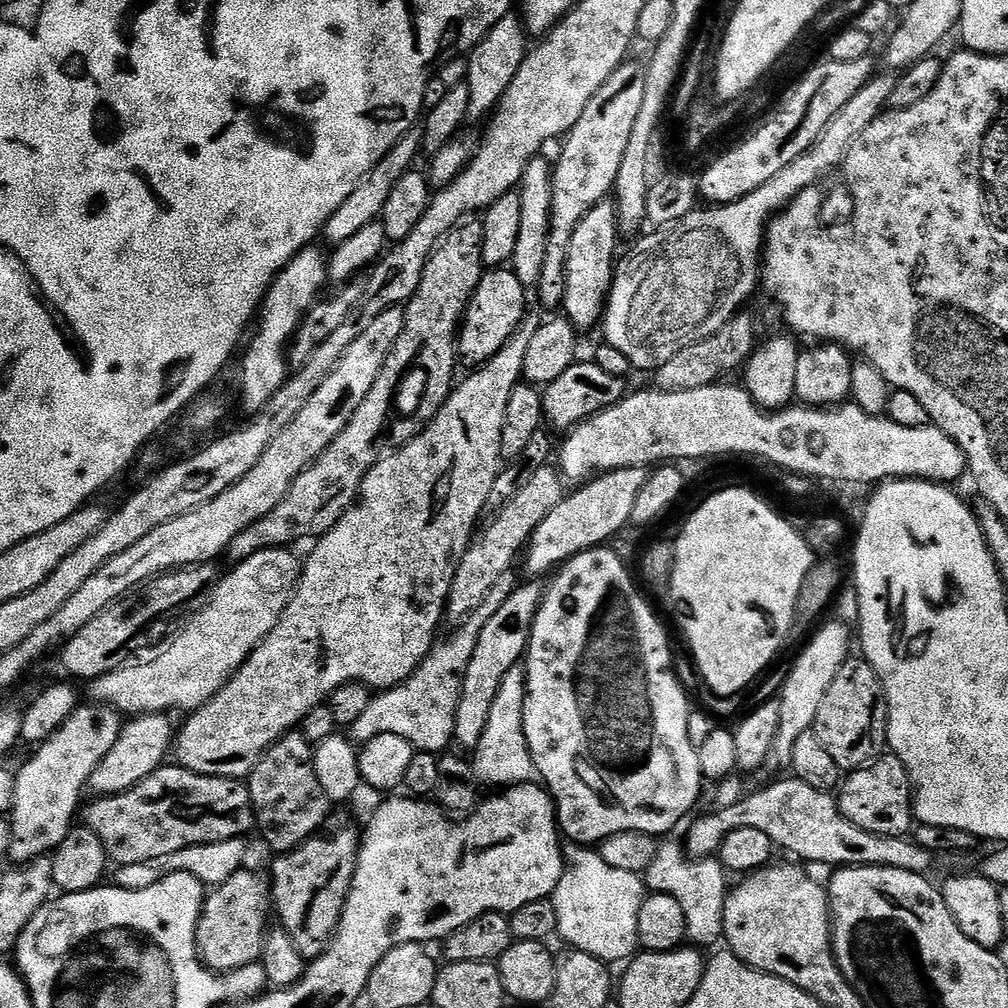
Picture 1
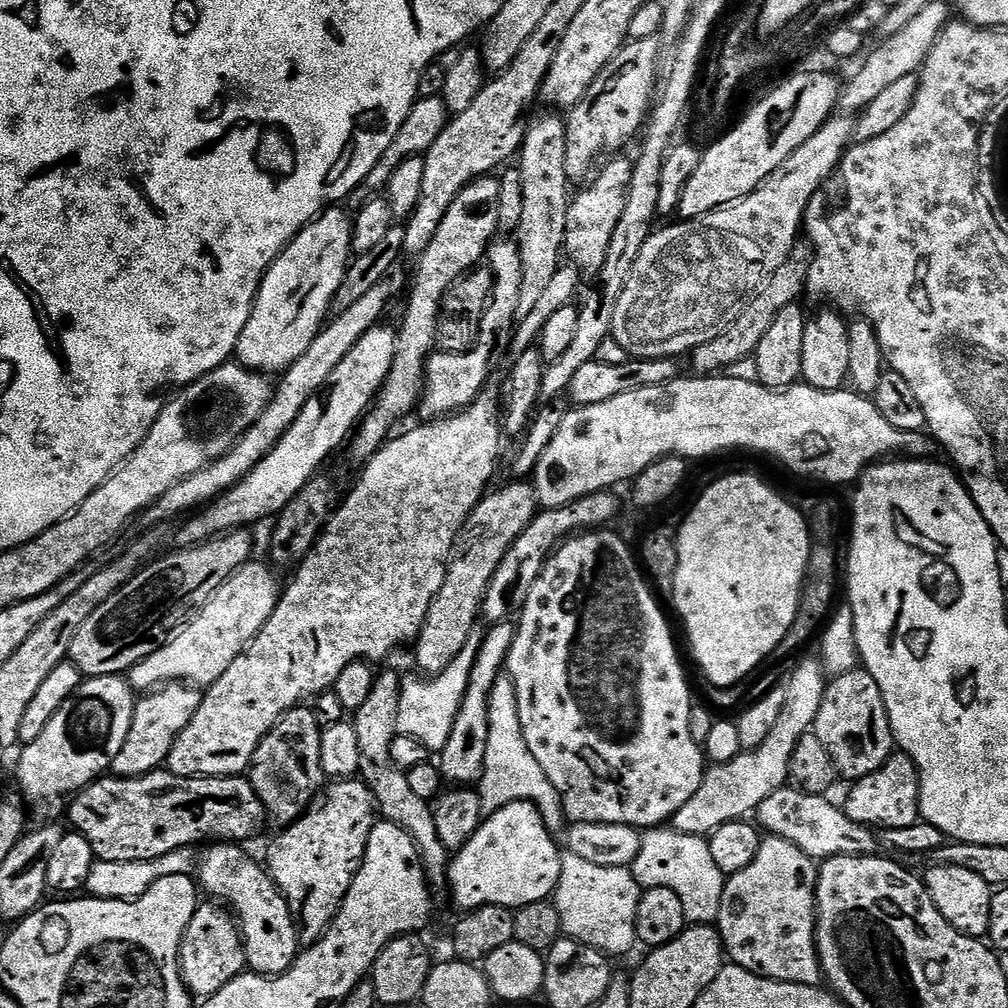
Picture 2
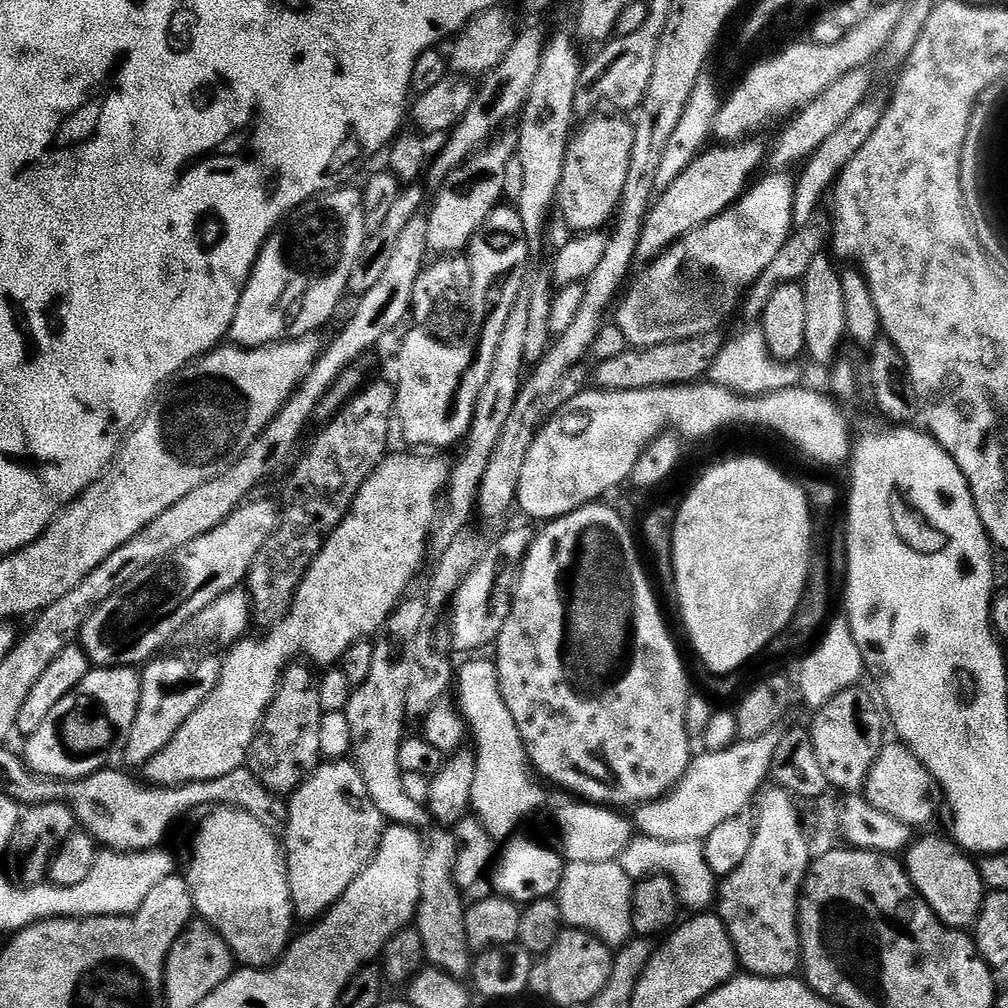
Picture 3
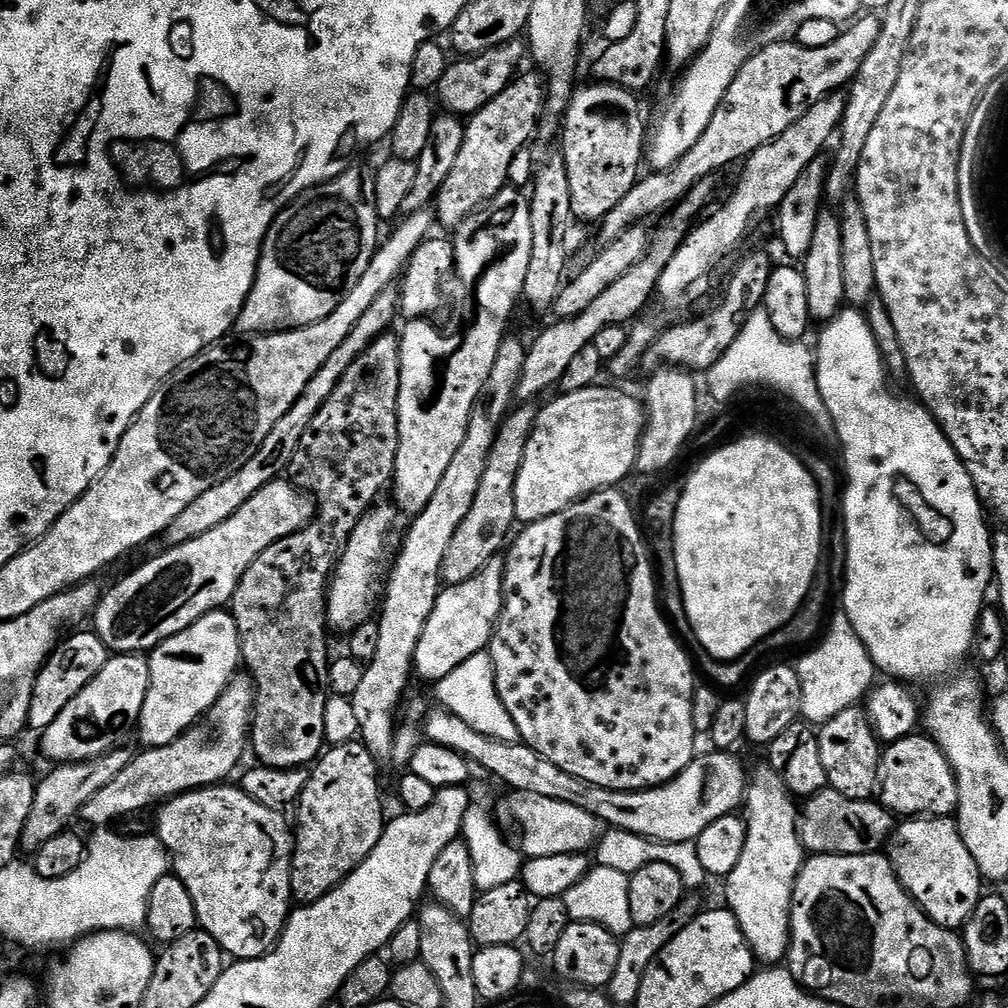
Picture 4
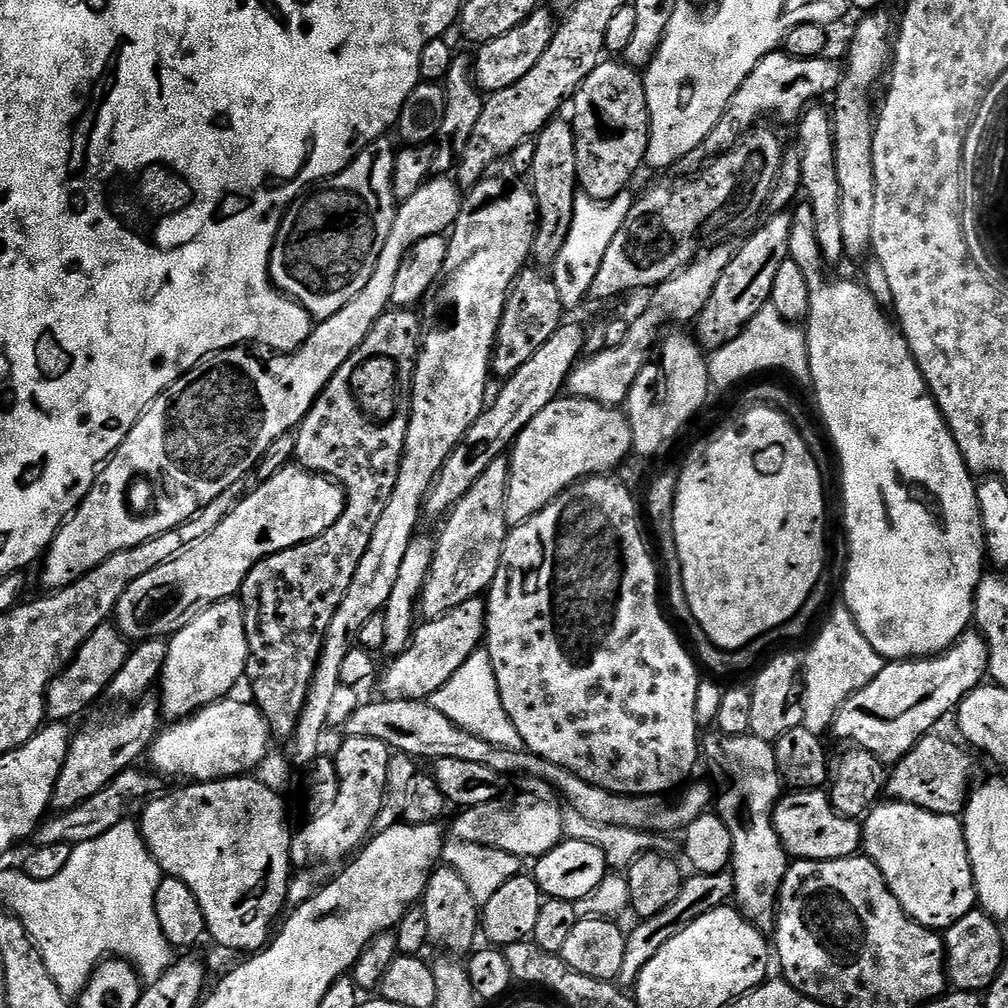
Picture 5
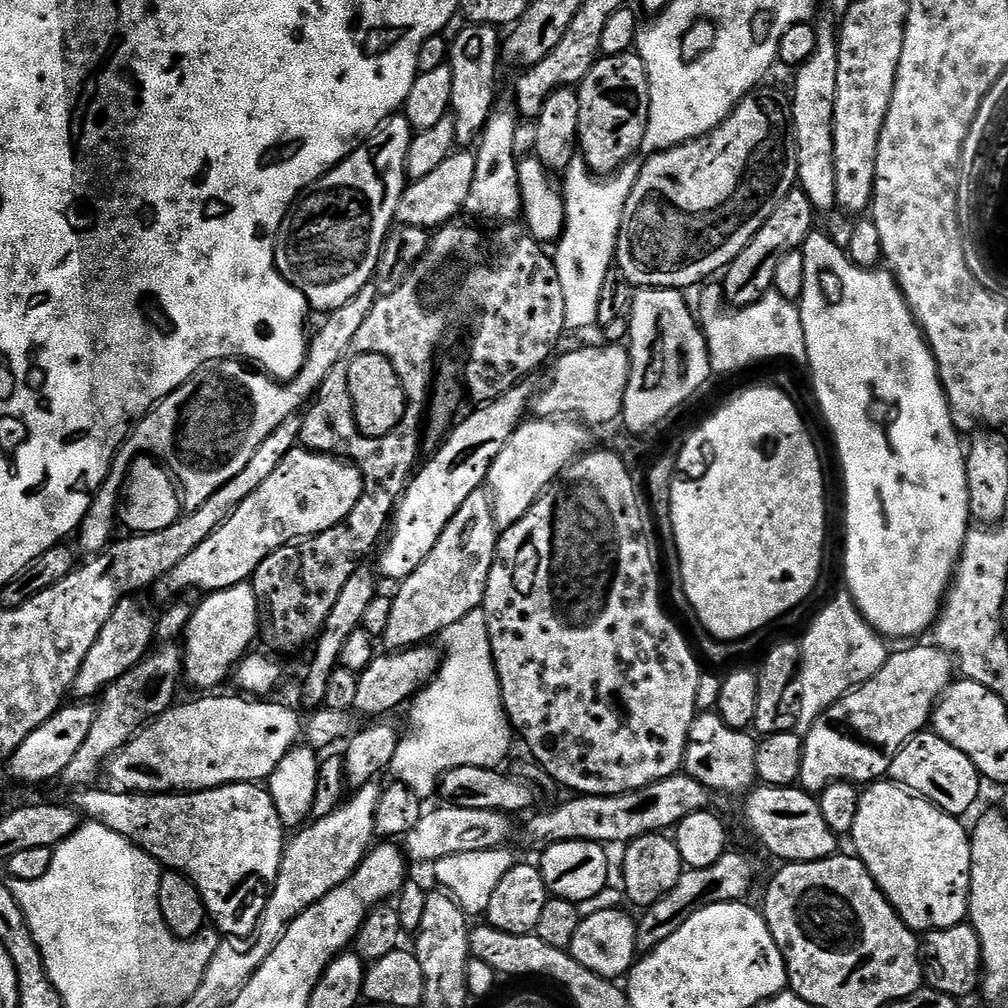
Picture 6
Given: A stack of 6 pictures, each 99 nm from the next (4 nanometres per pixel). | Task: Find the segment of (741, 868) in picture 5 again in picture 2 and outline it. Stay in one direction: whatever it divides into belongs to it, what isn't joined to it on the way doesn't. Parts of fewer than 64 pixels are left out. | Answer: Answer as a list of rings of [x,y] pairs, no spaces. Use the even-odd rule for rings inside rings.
[[[765,835],[760,842],[758,858],[754,858],[746,870],[738,870],[724,881],[721,910],[715,923],[727,959],[754,974],[765,976],[767,980],[817,987],[822,980],[820,959],[816,953],[817,875],[817,861],[802,854],[794,842],[786,842],[781,836]]]

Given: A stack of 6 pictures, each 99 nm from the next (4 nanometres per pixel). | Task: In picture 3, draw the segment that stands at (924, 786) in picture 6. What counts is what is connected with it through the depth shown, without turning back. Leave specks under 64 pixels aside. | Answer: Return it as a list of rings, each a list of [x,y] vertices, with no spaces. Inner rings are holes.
[[[899,742],[885,743],[874,766],[870,766],[862,795],[870,802],[870,806],[884,811],[885,814],[891,814],[898,818],[898,822],[913,826],[930,823],[935,818],[936,811],[942,808],[940,784],[934,774],[930,774],[922,761],[906,745]]]

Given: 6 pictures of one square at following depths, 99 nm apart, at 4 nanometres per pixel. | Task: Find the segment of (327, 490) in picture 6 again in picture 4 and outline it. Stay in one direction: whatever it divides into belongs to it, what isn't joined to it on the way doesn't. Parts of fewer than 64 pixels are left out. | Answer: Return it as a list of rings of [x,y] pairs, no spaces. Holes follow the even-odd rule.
[[[287,479],[271,480],[238,514],[226,518],[222,526],[214,526],[214,530],[206,530],[206,534],[185,544],[169,547],[164,550],[168,552],[122,577],[109,592],[107,589],[94,613],[98,638],[112,654],[151,653],[162,641],[174,638],[174,634],[186,630],[207,612],[223,609],[254,558],[262,550],[270,550],[274,542],[305,528],[317,511],[312,497],[293,488]]]

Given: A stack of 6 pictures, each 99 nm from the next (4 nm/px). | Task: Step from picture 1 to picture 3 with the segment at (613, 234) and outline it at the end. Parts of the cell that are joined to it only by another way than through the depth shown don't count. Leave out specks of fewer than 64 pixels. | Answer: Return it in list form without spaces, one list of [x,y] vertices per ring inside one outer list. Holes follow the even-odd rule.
[[[596,114],[585,119],[575,129],[572,141],[568,143],[566,162],[562,170],[562,182],[558,197],[558,212],[564,215],[564,220],[573,229],[573,233],[599,232],[605,226],[613,223],[616,210],[620,206],[622,190],[626,186],[626,174],[630,171],[630,154],[634,151],[633,121],[623,120],[620,114]]]

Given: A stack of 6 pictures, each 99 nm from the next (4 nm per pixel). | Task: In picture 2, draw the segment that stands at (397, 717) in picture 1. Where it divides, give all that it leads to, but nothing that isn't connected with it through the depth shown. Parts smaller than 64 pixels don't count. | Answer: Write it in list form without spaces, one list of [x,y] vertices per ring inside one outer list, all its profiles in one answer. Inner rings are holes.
[[[469,646],[458,654],[458,658],[454,658],[454,662],[450,662],[450,666],[446,666],[446,670],[442,670],[442,674],[431,678],[405,675],[400,685],[397,733],[414,738],[414,742],[427,748],[429,753],[439,754],[450,738],[450,730],[454,730],[454,718],[458,718],[475,657],[476,648]]]

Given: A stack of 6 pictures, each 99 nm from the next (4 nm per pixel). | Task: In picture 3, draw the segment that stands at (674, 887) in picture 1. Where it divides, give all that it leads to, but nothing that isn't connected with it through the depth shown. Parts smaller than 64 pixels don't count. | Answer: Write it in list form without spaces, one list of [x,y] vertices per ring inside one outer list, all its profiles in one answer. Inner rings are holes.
[[[637,835],[620,855],[618,861],[627,876],[634,882],[639,882],[647,876],[661,874],[668,876],[678,890],[681,905],[690,912],[705,911],[711,903],[715,903],[718,894],[718,880],[710,866],[706,864],[703,843],[694,842],[662,842],[649,836]]]

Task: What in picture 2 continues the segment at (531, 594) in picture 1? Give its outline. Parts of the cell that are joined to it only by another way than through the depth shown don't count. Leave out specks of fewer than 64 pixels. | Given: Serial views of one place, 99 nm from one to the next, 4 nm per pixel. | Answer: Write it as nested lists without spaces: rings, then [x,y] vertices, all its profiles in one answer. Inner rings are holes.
[[[496,622],[489,628],[492,629],[485,634],[484,645],[476,648],[474,666],[470,670],[470,682],[466,686],[458,718],[454,718],[454,730],[450,730],[450,738],[438,754],[440,775],[445,781],[456,786],[472,786],[480,779],[480,772],[486,762],[486,742],[490,742],[490,698],[494,682],[498,682],[502,669],[508,663],[510,646],[516,637],[515,623]]]

